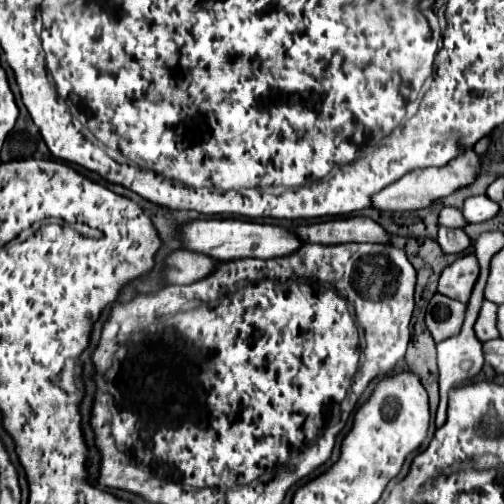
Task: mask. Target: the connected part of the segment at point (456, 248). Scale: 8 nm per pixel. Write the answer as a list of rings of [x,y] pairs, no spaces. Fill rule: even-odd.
[[[440,227],[438,231],[438,243],[444,253],[462,253],[470,247],[470,239],[462,229],[446,229]]]

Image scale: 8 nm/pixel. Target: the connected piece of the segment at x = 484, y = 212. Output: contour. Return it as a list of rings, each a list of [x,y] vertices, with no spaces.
[[[476,195],[476,197],[470,197],[466,199],[464,203],[464,217],[468,223],[482,223],[482,221],[488,221],[492,219],[496,213],[500,211],[498,203],[494,203],[492,199],[488,199],[486,195]]]

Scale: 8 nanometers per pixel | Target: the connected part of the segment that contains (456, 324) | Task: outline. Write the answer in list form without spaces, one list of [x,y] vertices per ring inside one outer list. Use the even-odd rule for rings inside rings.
[[[440,293],[432,297],[426,309],[426,325],[436,343],[460,333],[460,323],[464,323],[464,307],[464,303],[448,299]]]

